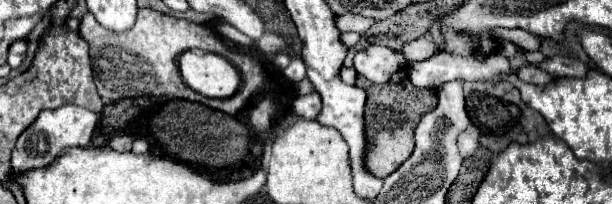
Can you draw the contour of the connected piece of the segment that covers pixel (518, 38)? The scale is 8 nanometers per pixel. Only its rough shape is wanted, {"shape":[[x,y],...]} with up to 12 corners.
{"shape":[[498,28],[496,42],[510,40],[522,50],[538,50],[540,42],[526,30]]}

